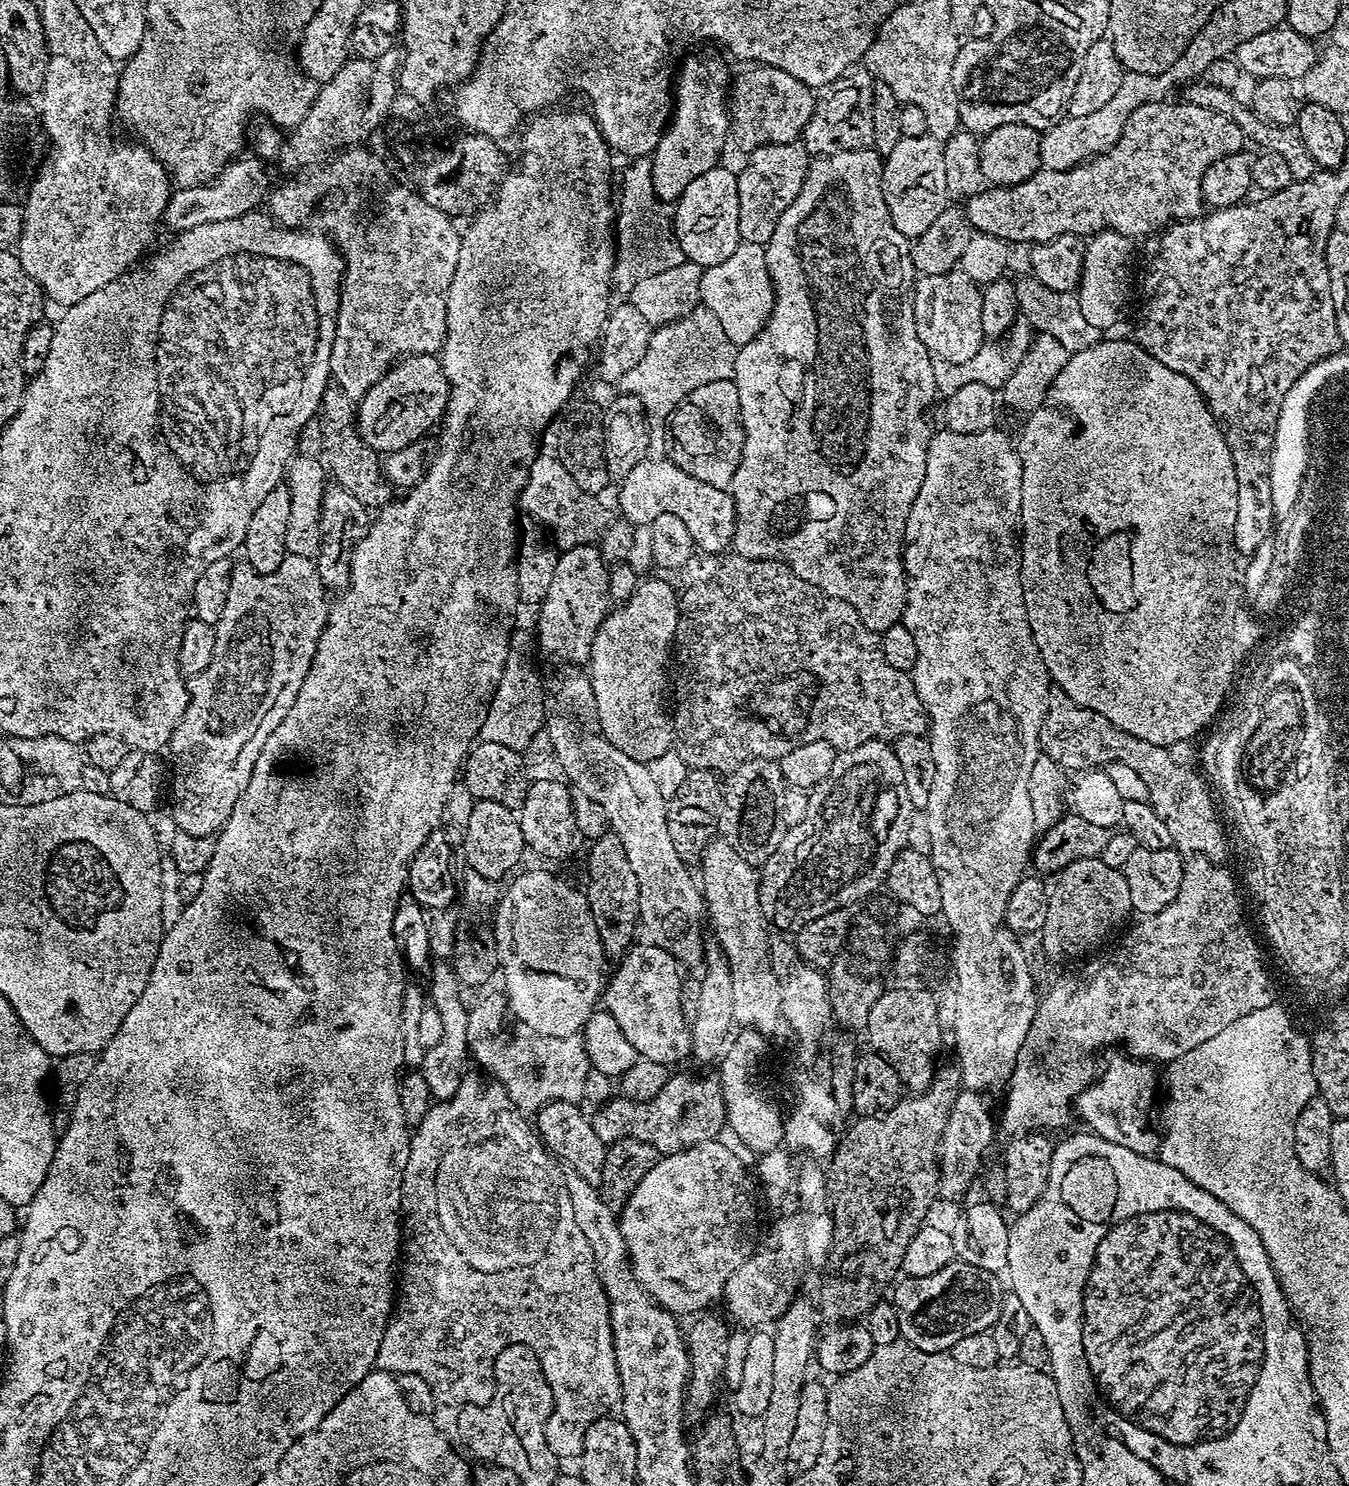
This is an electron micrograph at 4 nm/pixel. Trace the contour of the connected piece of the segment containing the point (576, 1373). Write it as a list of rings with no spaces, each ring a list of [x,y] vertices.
[[[465,1074],[458,1090],[448,1100],[431,1105],[420,1125],[410,1136],[410,1158],[406,1158],[406,1170],[400,1191],[402,1213],[402,1259],[398,1264],[398,1291],[394,1296],[392,1315],[378,1346],[376,1368],[393,1374],[419,1374],[426,1378],[430,1390],[434,1390],[437,1405],[485,1404],[496,1389],[494,1362],[502,1350],[511,1344],[525,1344],[538,1354],[546,1382],[552,1391],[553,1410],[546,1422],[546,1434],[550,1450],[557,1460],[575,1461],[582,1454],[584,1435],[595,1420],[605,1419],[612,1407],[621,1403],[619,1368],[615,1360],[615,1344],[612,1341],[610,1306],[606,1292],[595,1273],[594,1252],[581,1228],[574,1222],[573,1207],[568,1193],[569,1185],[560,1177],[557,1161],[546,1151],[539,1135],[530,1127],[529,1121],[513,1108],[504,1088],[489,1082],[483,1075]]]

